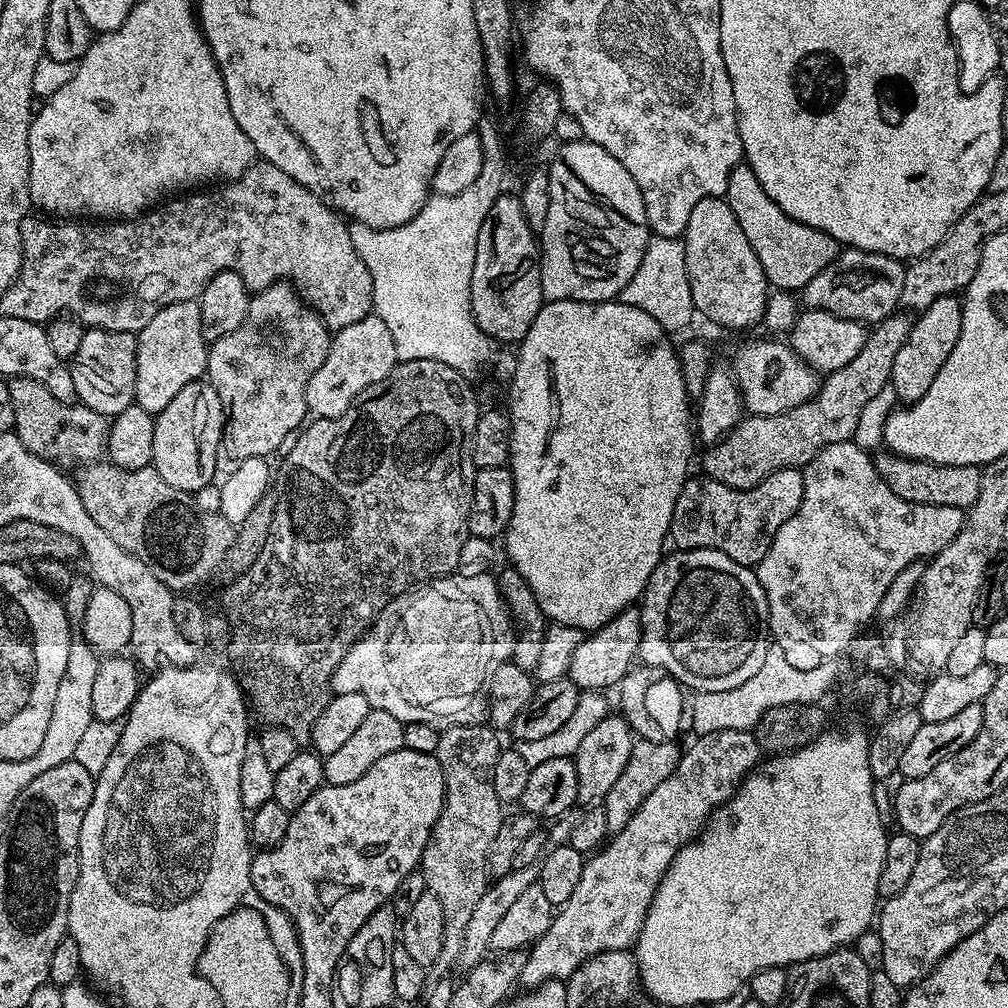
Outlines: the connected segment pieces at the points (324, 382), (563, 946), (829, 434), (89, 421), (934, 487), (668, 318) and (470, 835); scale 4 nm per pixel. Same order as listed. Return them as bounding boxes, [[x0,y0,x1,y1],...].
[[306,314,397,420],[519,730,762,989],[703,310,913,488],[7,376,109,466],[875,450,982,510],[619,236,696,334],[420,722,504,983]]

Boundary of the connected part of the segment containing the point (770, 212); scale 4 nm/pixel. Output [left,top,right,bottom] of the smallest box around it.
[724,162,842,290]

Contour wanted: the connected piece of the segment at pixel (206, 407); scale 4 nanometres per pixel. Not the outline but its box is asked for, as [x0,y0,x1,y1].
[151,378,225,493]

